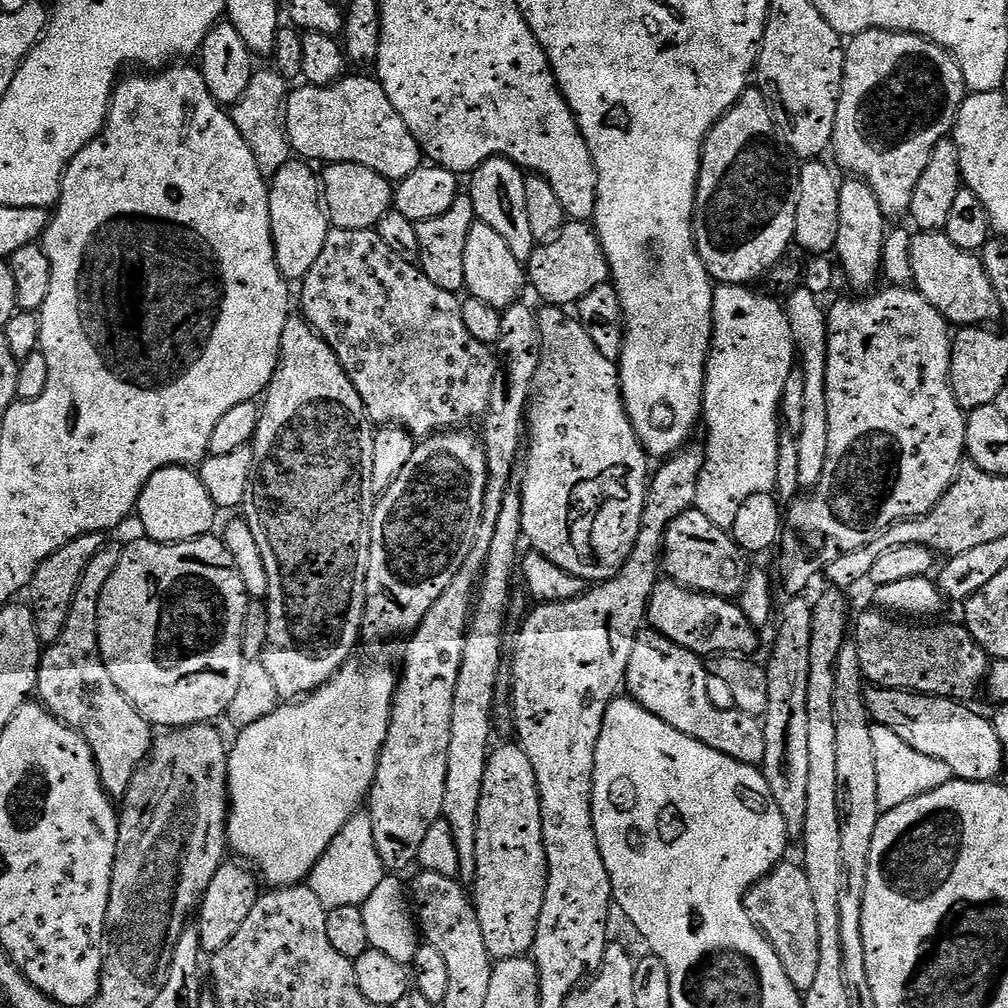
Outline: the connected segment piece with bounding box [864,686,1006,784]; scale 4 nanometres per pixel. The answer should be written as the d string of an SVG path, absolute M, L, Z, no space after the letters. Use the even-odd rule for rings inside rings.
M869 687L864 694L873 724L894 730L906 746L914 746L918 754L938 758L950 766L957 780L973 780L983 784L995 781L1004 768L1006 753L991 719L979 716L967 703L946 696L925 696L923 692L903 692L893 688Z

